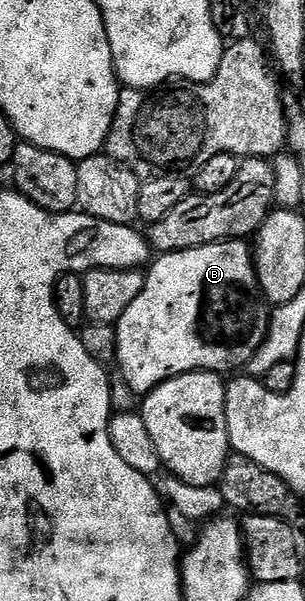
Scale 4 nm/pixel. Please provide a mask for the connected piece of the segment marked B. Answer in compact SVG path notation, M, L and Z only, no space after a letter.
M245 241L213 242L200 248L188 248L171 254L158 254L145 271L146 287L128 312L120 316L116 367L120 378L137 396L151 394L169 378L191 374L193 370L212 370L225 375L226 370L241 371L256 356L270 331L271 307L262 296L251 247Z

